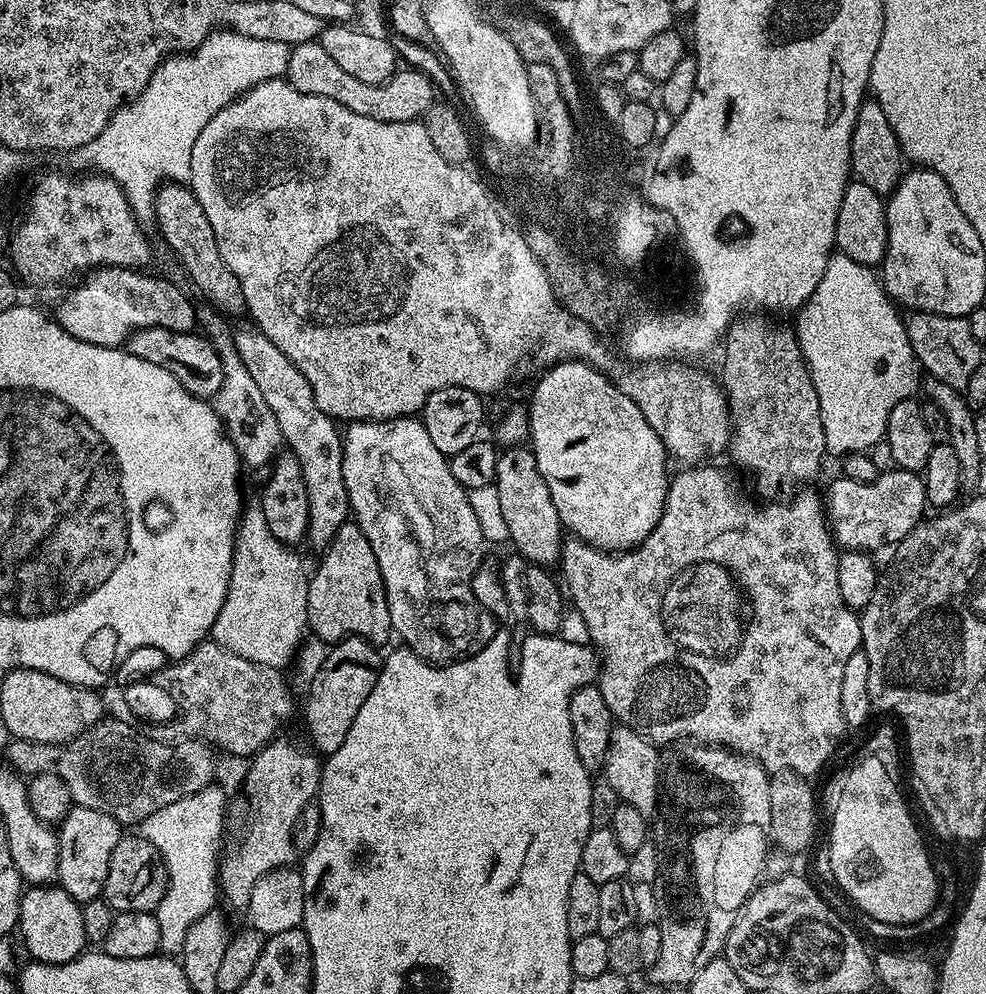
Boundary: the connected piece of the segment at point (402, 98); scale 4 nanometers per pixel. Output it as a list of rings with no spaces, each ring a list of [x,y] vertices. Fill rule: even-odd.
[[[316,40],[295,45],[289,51],[286,79],[288,83],[294,86],[294,90],[298,90],[302,94],[314,94],[322,98],[330,98],[334,102],[346,106],[346,110],[354,110],[354,114],[362,114],[366,118],[378,118],[378,122],[410,123],[419,121],[434,103],[432,84],[422,73],[400,70],[384,84],[362,82],[359,78],[353,78],[351,74],[346,74],[346,70],[340,69],[334,63],[334,58],[330,58],[330,54],[326,54],[326,50],[322,50],[322,46]]]

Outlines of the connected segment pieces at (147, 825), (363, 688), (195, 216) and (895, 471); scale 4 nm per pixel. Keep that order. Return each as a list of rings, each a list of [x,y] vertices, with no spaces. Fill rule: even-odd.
[[[208,784],[202,790],[164,806],[138,826],[139,835],[147,838],[166,862],[168,889],[154,913],[158,918],[160,952],[164,954],[183,953],[190,926],[194,926],[202,914],[217,907],[218,865],[222,859],[222,837],[226,832],[224,811],[228,808],[228,796],[218,784]]]
[[[350,636],[333,643],[331,648],[332,653],[321,662],[308,688],[308,701],[304,704],[304,724],[312,739],[311,747],[324,758],[332,756],[334,750],[346,742],[358,710],[362,710],[366,698],[370,698],[370,690],[374,690],[377,669],[382,663],[381,653],[376,653],[379,651],[361,636]]]
[[[168,182],[157,191],[154,224],[160,227],[161,236],[176,255],[177,262],[184,267],[189,282],[209,300],[205,301],[215,311],[225,317],[245,311],[242,286],[230,266],[226,266],[222,253],[218,251],[218,238],[214,238],[214,229],[206,219],[206,210],[202,210],[202,202],[198,202],[187,183]]]
[[[893,468],[890,472],[881,472],[874,482],[856,482],[847,478],[839,478],[828,488],[828,496],[826,492],[826,515],[830,525],[832,539],[836,541],[841,549],[851,550],[854,552],[862,552],[865,550],[873,550],[872,548],[884,548],[895,546],[900,543],[902,538],[906,538],[906,534],[910,534],[910,530],[914,530],[919,526],[921,520],[925,519],[926,490],[924,489],[923,475],[907,472],[905,468]]]

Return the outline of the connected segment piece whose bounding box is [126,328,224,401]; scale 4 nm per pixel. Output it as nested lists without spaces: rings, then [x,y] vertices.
[[[140,328],[129,336],[126,351],[134,354],[134,358],[142,358],[142,362],[154,362],[154,366],[170,370],[170,374],[174,374],[174,378],[178,378],[178,382],[200,400],[215,398],[224,381],[224,367],[218,350],[207,335],[196,330],[171,332],[161,328]]]

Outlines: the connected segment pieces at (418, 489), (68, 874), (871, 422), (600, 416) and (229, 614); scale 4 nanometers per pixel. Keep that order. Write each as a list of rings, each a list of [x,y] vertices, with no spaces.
[[[400,416],[396,420],[357,420],[349,423],[343,429],[342,443],[344,445],[342,478],[346,482],[348,491],[348,506],[354,517],[354,522],[362,530],[362,534],[366,534],[366,538],[370,538],[370,546],[374,549],[374,558],[378,558],[378,570],[382,570],[382,582],[388,595],[393,633],[397,637],[400,635],[404,639],[401,641],[407,647],[424,649],[428,654],[443,653],[444,647],[451,640],[460,647],[457,649],[471,649],[473,647],[472,639],[476,636],[476,627],[479,626],[480,615],[482,615],[472,589],[472,576],[480,569],[481,563],[485,559],[486,541],[482,534],[482,526],[478,522],[478,514],[474,514],[474,506],[470,506],[468,501],[467,491],[458,482],[458,478],[454,478],[454,474],[450,474],[449,457],[444,456],[442,450],[435,448],[430,434],[426,434],[423,419],[416,416]]]
[[[74,806],[59,821],[58,835],[58,874],[56,880],[59,887],[70,894],[79,904],[101,899],[106,886],[106,870],[110,870],[110,854],[114,854],[114,846],[118,846],[122,835],[122,826],[110,814],[102,814],[102,810],[90,810]]]
[[[839,250],[833,251],[822,270],[822,278],[819,280],[818,286],[814,286],[814,294],[810,294],[810,298],[804,301],[804,307],[799,309],[797,315],[800,317],[797,318],[796,324],[794,323],[796,340],[800,344],[804,361],[808,364],[810,378],[814,382],[814,390],[818,390],[818,406],[822,410],[822,430],[826,434],[824,446],[831,455],[833,452],[837,458],[843,458],[849,453],[867,453],[879,440],[885,439],[884,431],[890,422],[890,410],[894,410],[894,406],[898,406],[898,402],[913,399],[917,395],[916,391],[920,388],[922,369],[914,350],[910,346],[905,317],[903,315],[901,317],[888,316],[887,310],[884,309],[890,304],[888,293],[884,291],[884,285],[878,279],[877,273],[875,276],[872,272],[875,271],[869,265],[854,262],[854,258],[846,258],[846,254],[842,254]]]
[[[562,360],[559,364],[553,364],[547,369],[548,372],[536,384],[532,392],[532,405],[527,405],[528,431],[530,433],[530,447],[536,455],[536,469],[546,478],[546,486],[550,486],[550,498],[554,498],[554,510],[558,510],[558,518],[561,525],[575,539],[583,540],[592,548],[600,548],[605,554],[619,554],[628,551],[630,548],[637,548],[648,535],[658,526],[658,518],[662,518],[664,503],[668,497],[668,486],[670,483],[670,471],[664,465],[666,453],[664,444],[658,438],[656,431],[646,422],[642,410],[618,386],[612,383],[604,373],[597,368],[591,368],[582,360]]]
[[[252,502],[252,505],[245,507],[240,514],[240,524],[236,527],[236,541],[234,542],[234,558],[232,559],[232,570],[230,572],[230,586],[228,587],[228,593],[226,594],[226,602],[222,602],[222,610],[218,610],[218,618],[214,622],[214,626],[212,627],[212,631],[210,633],[211,639],[223,646],[227,652],[233,652],[234,654],[238,654],[242,658],[246,658],[250,662],[254,662],[255,664],[261,664],[262,666],[270,666],[271,668],[278,668],[281,670],[287,669],[287,664],[291,662],[292,659],[296,656],[296,651],[300,648],[300,643],[304,640],[304,632],[306,636],[306,629],[308,628],[308,581],[310,579],[309,573],[306,571],[304,573],[304,564],[299,560],[298,557],[295,556],[293,549],[289,547],[289,545],[283,544],[282,542],[278,542],[278,538],[274,538],[273,532],[270,531],[270,525],[266,523],[266,514],[262,514],[262,506],[259,502]]]

